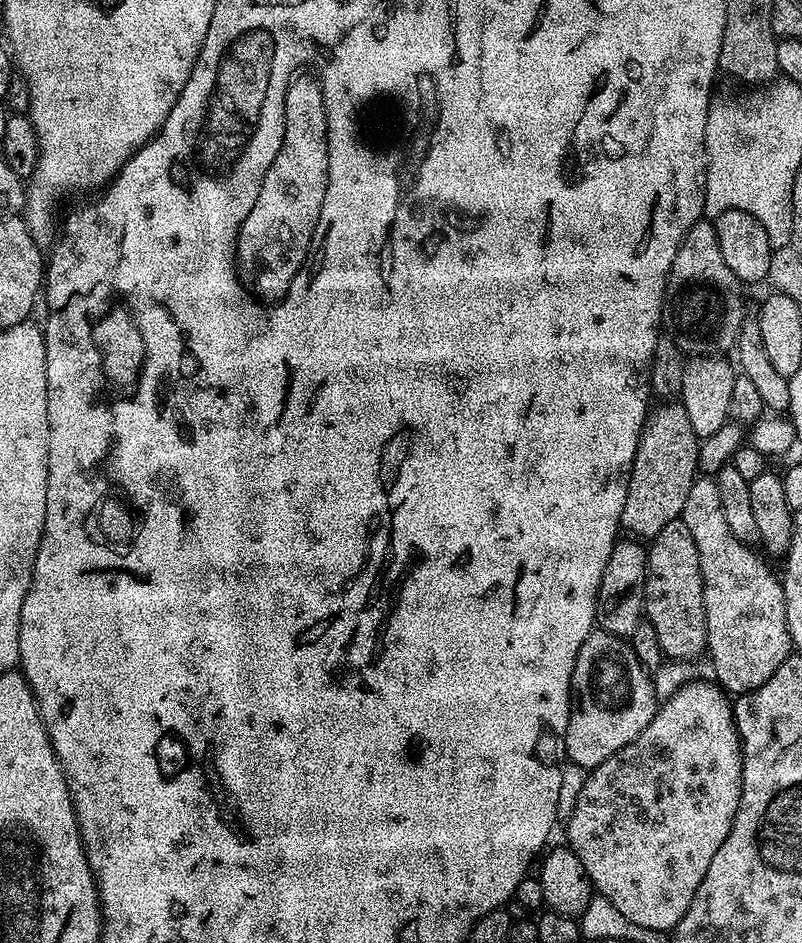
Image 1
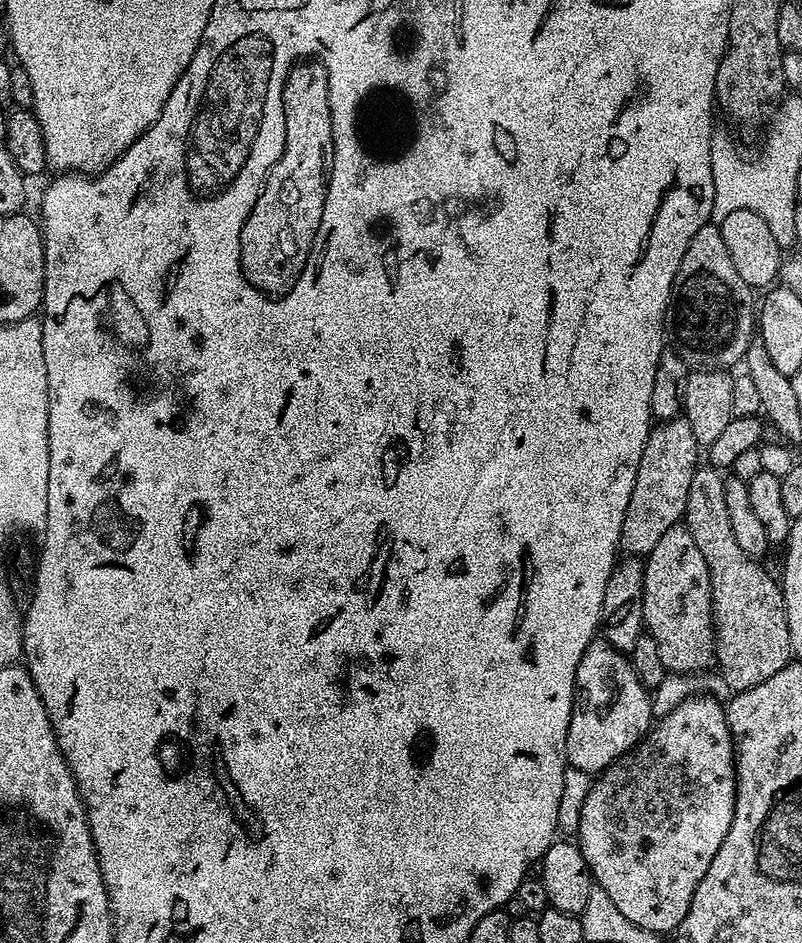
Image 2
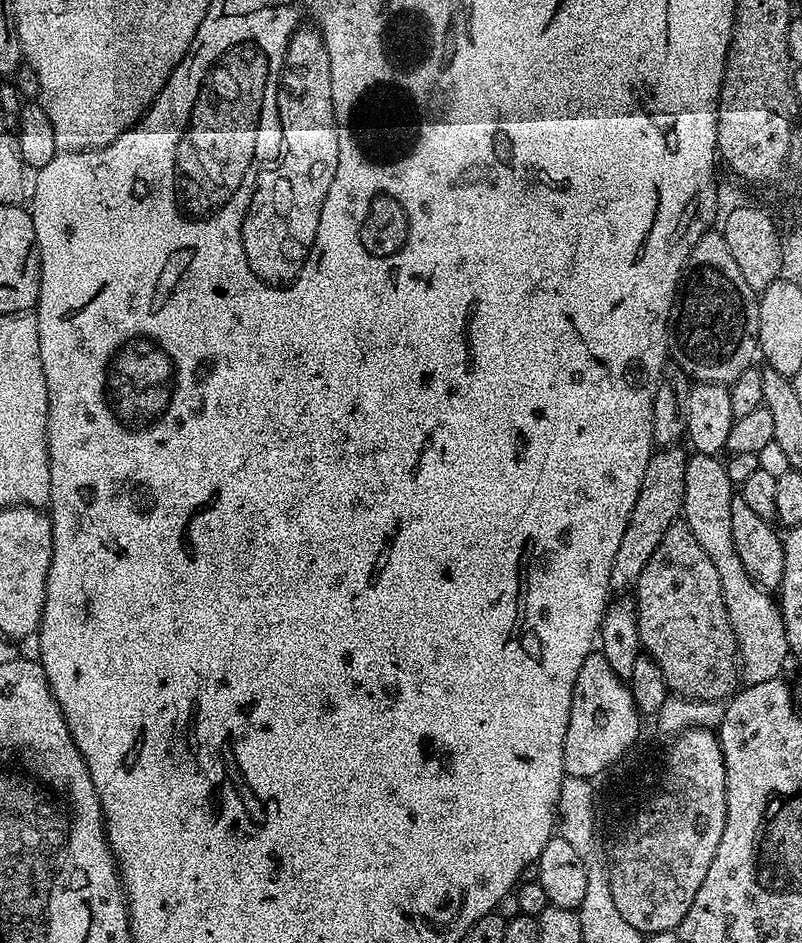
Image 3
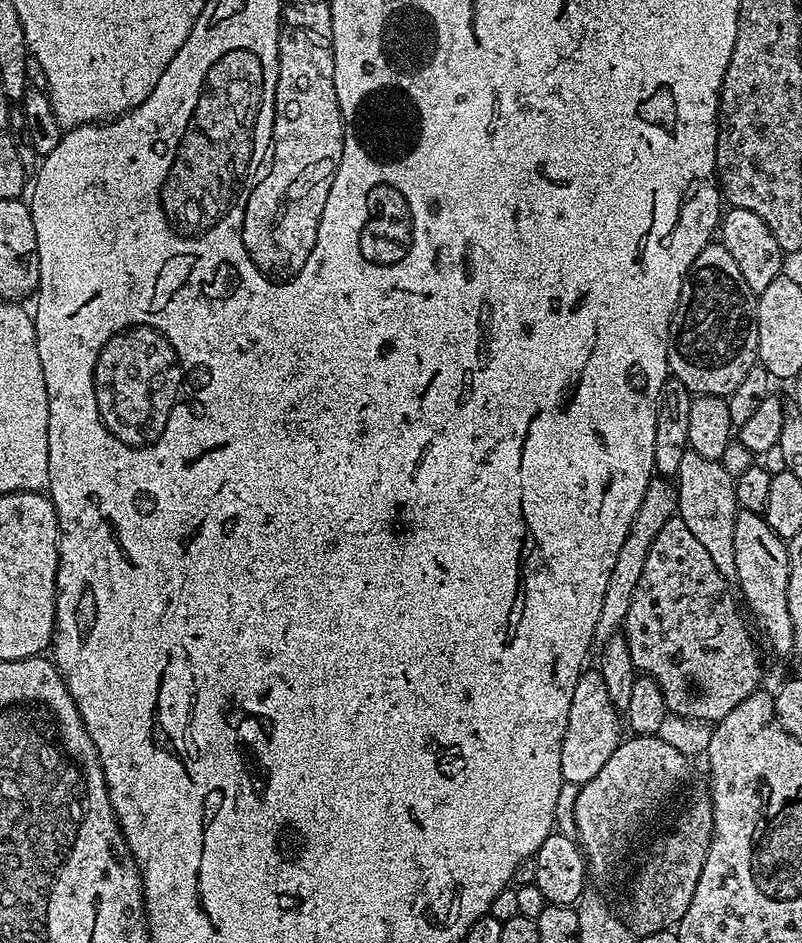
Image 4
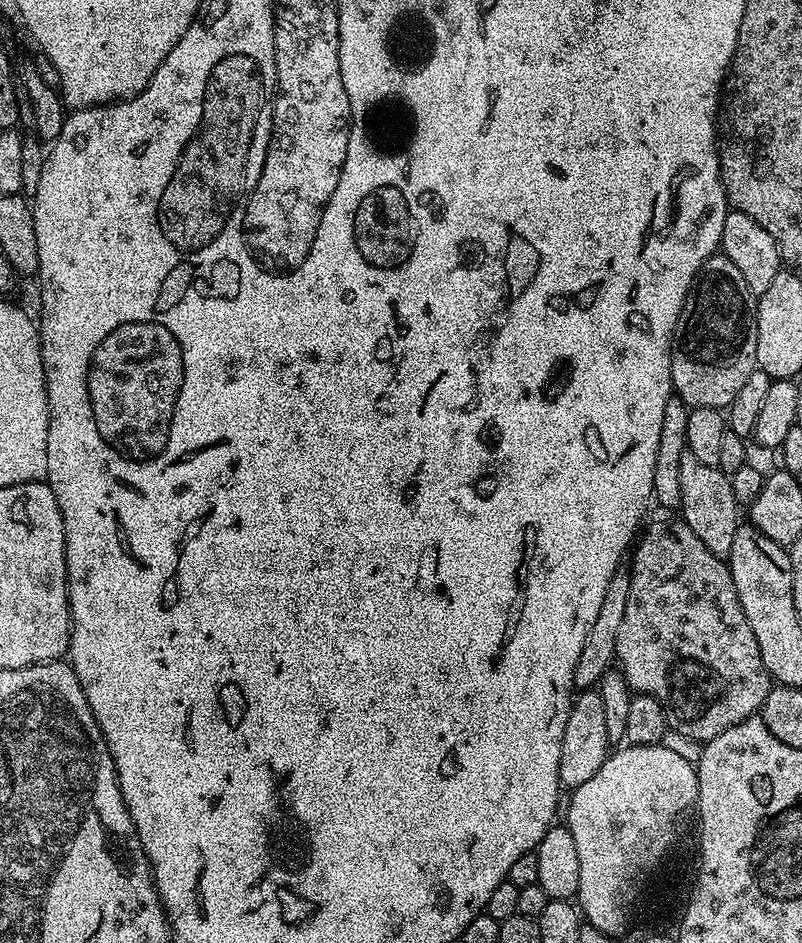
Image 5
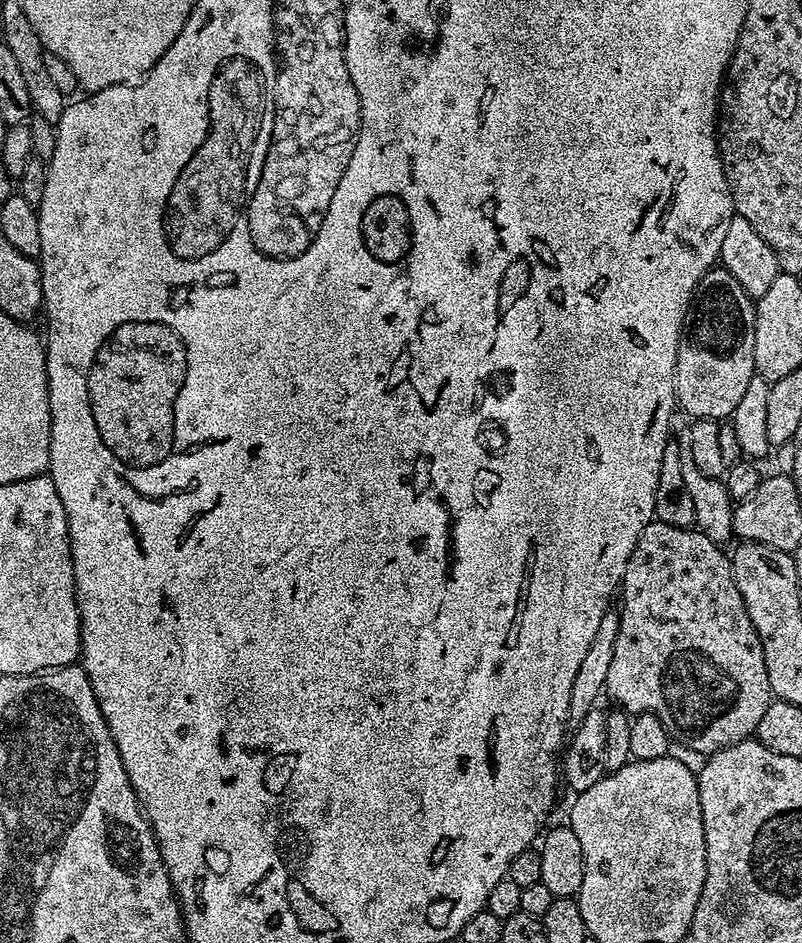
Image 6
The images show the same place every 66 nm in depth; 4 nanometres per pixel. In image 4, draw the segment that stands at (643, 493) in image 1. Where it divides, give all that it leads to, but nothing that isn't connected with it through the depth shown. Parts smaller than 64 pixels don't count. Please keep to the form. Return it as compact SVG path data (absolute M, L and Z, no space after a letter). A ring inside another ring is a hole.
M668 478L652 479L650 486L646 486L646 498L642 498L642 506L638 506L638 514L632 519L630 534L626 534L626 542L622 542L622 550L618 550L614 570L610 570L610 578L606 581L606 594L602 594L602 611L598 614L598 626L594 626L594 641L597 645L604 645L623 627L630 610L630 598L634 598L638 578L642 578L642 569L646 567L646 554L650 554L650 546L654 538L658 538L658 530L662 530L662 526L666 526L669 518L677 515L677 512L675 483Z

